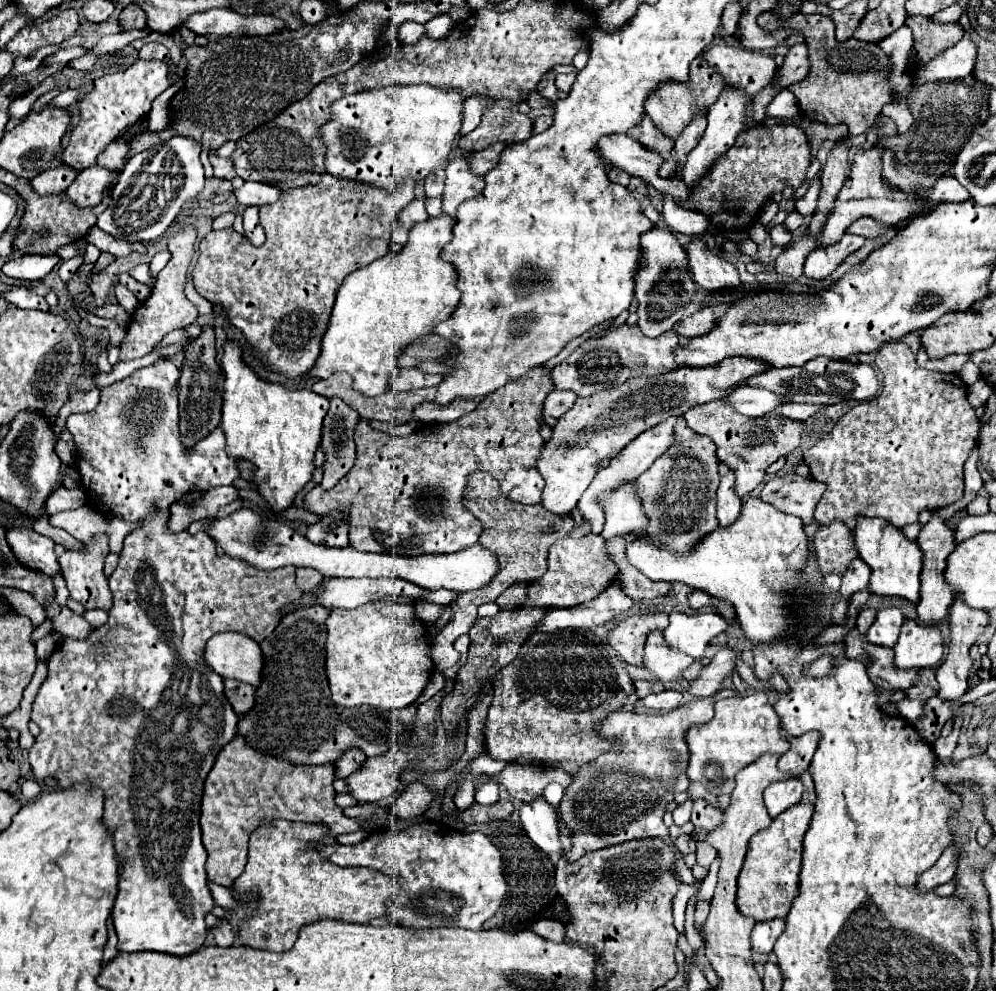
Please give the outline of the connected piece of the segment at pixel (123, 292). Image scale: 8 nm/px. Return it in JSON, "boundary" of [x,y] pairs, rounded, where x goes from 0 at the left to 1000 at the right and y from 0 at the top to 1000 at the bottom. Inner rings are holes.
{"boundary":[[[116,286],[116,290],[114,290],[114,298],[116,298],[116,302],[118,302],[118,306],[127,312],[127,316],[129,318],[133,318],[137,312],[139,312],[139,302],[137,302],[137,298],[135,296],[131,296],[124,288],[120,288],[120,286]]]}

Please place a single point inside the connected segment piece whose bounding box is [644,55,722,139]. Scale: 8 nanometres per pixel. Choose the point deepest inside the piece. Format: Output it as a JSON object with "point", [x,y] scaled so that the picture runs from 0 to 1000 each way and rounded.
{"point":[675,106]}

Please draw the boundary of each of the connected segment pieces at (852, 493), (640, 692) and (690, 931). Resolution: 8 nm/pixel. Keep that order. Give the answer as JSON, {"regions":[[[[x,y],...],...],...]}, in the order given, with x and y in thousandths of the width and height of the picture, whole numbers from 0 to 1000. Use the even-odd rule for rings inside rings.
{"regions":[[[[904,344],[892,346],[882,354],[880,370],[888,378],[884,399],[855,411],[827,443],[807,455],[807,465],[815,475],[813,479],[829,487],[829,495],[817,514],[817,522],[823,530],[847,526],[857,534],[859,522],[869,520],[886,522],[900,532],[908,532],[920,528],[926,514],[950,512],[966,502],[966,469],[980,449],[984,435],[984,425],[970,403],[972,388],[958,376],[950,378],[924,372],[912,348]]],[[[639,687],[637,691],[639,691],[639,701],[641,701],[641,705],[647,705],[647,703],[653,701],[653,699],[663,699],[663,697],[667,695],[665,689],[657,689],[657,687]]],[[[701,899],[695,905],[695,909],[691,911],[691,917],[689,917],[689,946],[691,946],[691,950],[693,950],[693,954],[695,956],[699,956],[699,960],[701,958],[705,958],[707,956],[707,950],[705,950],[705,946],[697,939],[697,917],[699,917]]]]}

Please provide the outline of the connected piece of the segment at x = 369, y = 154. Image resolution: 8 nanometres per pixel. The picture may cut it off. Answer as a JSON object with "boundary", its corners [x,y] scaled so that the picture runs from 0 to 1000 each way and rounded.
{"boundary":[[[390,86],[384,90],[369,90],[345,96],[331,106],[333,120],[321,128],[321,138],[327,148],[325,166],[333,177],[345,181],[363,181],[376,185],[378,189],[400,191],[406,179],[416,179],[418,183],[428,181],[438,169],[448,169],[454,144],[464,128],[464,112],[468,98],[460,90],[444,90],[436,86]]]}

